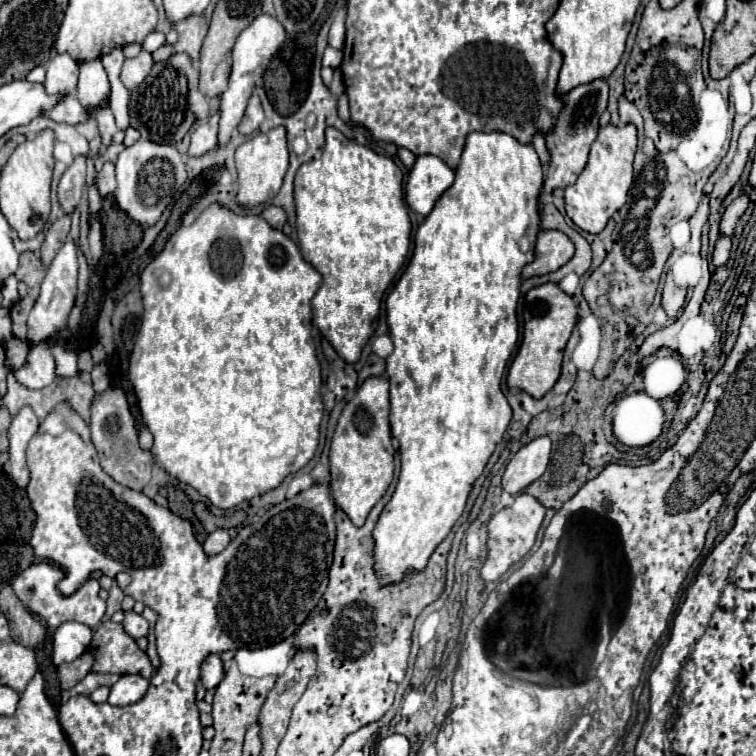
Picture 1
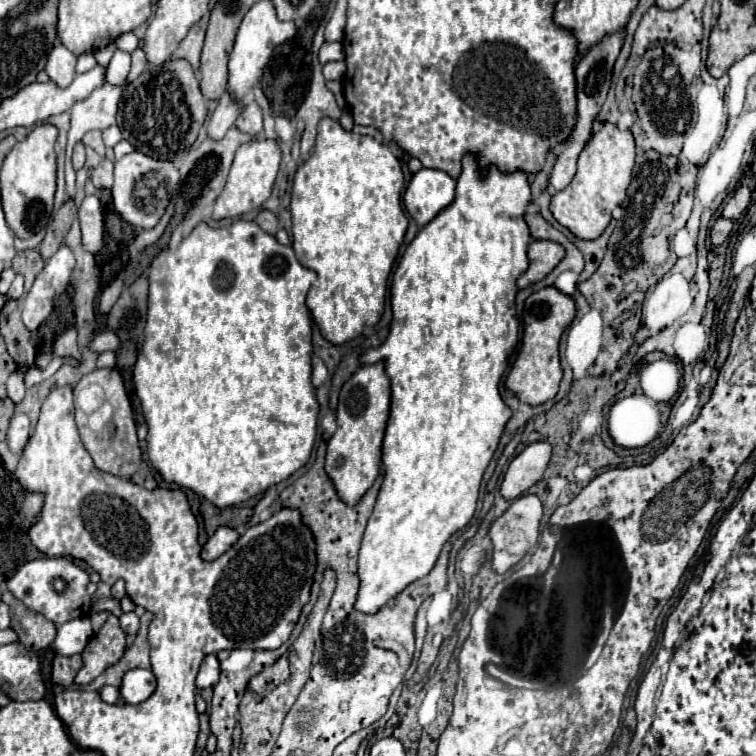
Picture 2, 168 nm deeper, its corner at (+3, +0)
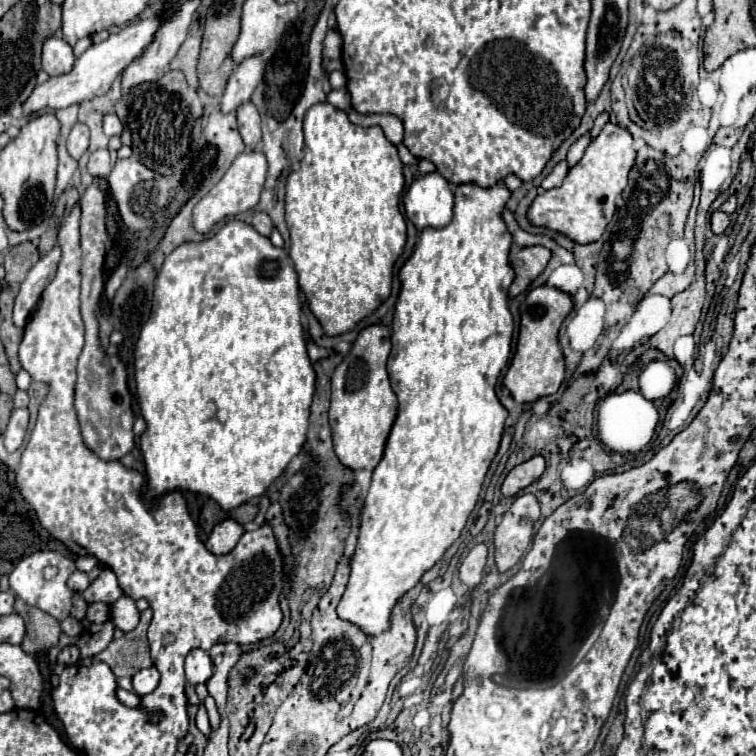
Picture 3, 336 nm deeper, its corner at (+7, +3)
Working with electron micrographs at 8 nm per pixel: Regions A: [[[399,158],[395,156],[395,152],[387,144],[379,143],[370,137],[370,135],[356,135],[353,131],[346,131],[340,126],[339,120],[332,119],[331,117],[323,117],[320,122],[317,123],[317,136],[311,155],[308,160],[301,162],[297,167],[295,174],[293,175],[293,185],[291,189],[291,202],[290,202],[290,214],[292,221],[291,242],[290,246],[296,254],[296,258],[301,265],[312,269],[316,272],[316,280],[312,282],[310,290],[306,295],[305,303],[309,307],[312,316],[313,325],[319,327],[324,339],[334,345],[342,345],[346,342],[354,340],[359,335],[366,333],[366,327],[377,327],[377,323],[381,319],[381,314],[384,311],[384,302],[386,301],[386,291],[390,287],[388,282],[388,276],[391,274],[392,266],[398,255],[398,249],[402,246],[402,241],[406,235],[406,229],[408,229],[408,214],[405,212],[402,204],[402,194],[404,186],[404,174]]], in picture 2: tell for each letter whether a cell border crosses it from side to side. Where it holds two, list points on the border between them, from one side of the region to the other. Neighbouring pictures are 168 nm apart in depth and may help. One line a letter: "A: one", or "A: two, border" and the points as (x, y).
A: one

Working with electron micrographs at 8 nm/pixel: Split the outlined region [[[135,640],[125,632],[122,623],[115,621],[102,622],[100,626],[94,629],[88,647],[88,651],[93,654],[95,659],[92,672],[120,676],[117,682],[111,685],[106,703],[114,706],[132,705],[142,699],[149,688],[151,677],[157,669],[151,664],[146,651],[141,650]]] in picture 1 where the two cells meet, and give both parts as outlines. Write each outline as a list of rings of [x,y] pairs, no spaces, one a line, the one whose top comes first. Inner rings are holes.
[[[111,620],[102,622],[94,629],[88,647],[95,659],[92,672],[118,676],[141,675],[151,680],[157,669],[135,640],[125,632],[122,623]]]
[[[123,675],[113,683],[107,702],[114,706],[132,705],[144,697],[150,680],[141,675]]]

